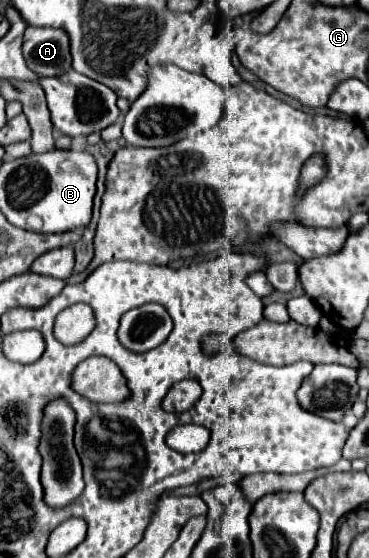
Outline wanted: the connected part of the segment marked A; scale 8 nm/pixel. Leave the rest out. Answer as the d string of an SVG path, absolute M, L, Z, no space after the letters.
M29 26L25 30L23 56L27 66L39 76L61 76L73 68L69 36L61 28Z

